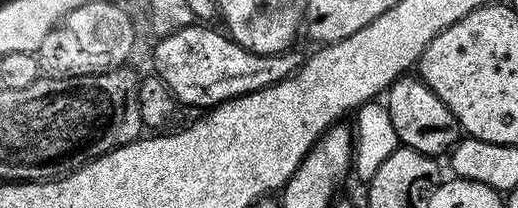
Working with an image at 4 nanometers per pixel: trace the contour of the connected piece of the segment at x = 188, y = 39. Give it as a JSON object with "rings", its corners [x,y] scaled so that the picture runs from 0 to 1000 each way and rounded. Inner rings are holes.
{"rings":[[[388,115],[349,130],[299,207],[301,361],[344,505],[376,510],[386,529],[519,418],[560,356],[575,351],[593,284],[571,231],[535,260],[492,260],[448,197],[436,159],[403,144]]]}

